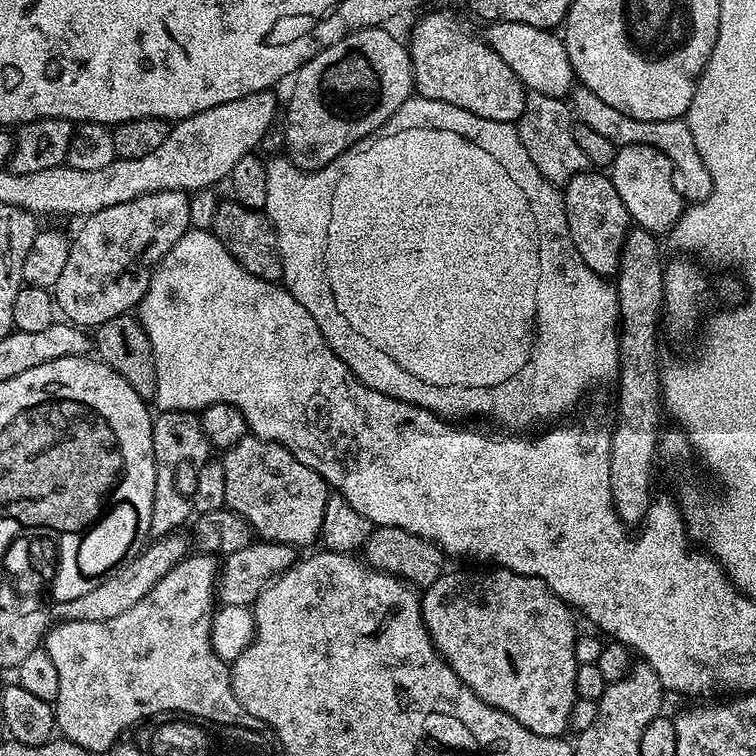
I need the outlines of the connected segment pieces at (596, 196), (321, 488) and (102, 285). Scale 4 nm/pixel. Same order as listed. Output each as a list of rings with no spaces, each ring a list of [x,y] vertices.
[[[585,170],[574,174],[568,183],[563,185],[564,220],[568,223],[568,233],[586,266],[594,274],[605,278],[615,277],[620,268],[620,255],[624,240],[630,231],[630,221],[618,190],[614,190],[611,175],[600,170]]]
[[[246,435],[242,442],[227,449],[222,456],[226,470],[226,498],[224,503],[231,512],[242,517],[260,540],[272,540],[276,544],[316,544],[322,530],[322,513],[330,495],[328,483],[310,466],[298,462],[290,450],[273,440],[259,440],[254,435]]]
[[[155,192],[139,196],[130,202],[98,210],[83,221],[80,233],[71,237],[68,257],[54,289],[54,299],[59,312],[69,324],[85,330],[94,330],[110,318],[131,313],[139,305],[150,286],[152,271],[161,258],[170,251],[174,242],[183,238],[190,228],[190,196],[186,192]]]

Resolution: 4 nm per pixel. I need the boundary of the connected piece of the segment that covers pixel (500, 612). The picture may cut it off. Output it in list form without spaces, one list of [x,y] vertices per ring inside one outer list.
[[[495,566],[480,571],[484,572],[452,572],[452,570],[448,570],[438,578],[438,582],[434,582],[429,588],[423,589],[420,609],[422,610],[424,624],[428,627],[430,638],[435,642],[440,655],[452,667],[454,674],[458,674],[458,678],[462,678],[462,682],[466,686],[470,686],[470,690],[474,690],[474,694],[478,694],[478,698],[482,698],[482,702],[510,714],[510,718],[522,722],[522,726],[526,726],[526,730],[530,730],[534,734],[563,737],[564,731],[566,733],[569,731],[572,711],[578,699],[576,694],[578,665],[575,660],[575,642],[578,635],[578,629],[576,629],[577,617],[574,615],[573,609],[569,608],[564,601],[559,600],[550,590],[550,586],[546,586],[546,582],[542,582],[536,576],[523,576],[517,572],[511,572],[509,568]]]

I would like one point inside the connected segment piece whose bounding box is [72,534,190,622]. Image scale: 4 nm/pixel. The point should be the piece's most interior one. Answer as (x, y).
(127, 587)

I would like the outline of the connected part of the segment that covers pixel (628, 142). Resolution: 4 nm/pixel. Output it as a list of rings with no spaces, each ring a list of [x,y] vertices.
[[[583,86],[573,87],[570,93],[570,108],[579,123],[590,126],[590,130],[610,138],[610,142],[614,142],[617,148],[645,144],[654,146],[659,152],[666,154],[666,158],[670,158],[673,169],[678,173],[679,179],[681,181],[684,179],[688,183],[686,196],[689,201],[699,202],[706,199],[712,192],[712,179],[706,170],[706,162],[702,162],[702,154],[698,154],[698,146],[694,146],[694,134],[690,134],[687,119],[635,120],[622,114],[622,110],[614,110],[614,106],[602,102],[602,98],[598,98],[589,88]]]

